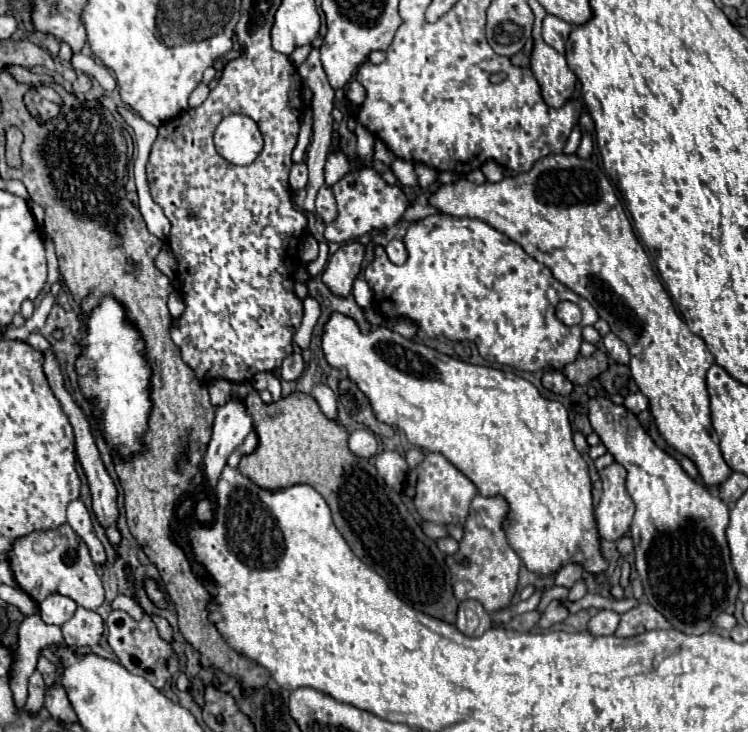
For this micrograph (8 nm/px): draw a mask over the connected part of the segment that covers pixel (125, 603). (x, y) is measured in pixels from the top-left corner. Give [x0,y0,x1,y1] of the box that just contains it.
[112,596,142,616]

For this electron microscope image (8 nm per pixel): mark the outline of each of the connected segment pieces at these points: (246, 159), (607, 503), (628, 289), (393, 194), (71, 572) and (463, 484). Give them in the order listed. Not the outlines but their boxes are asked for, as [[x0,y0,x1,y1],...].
[[214,114,262,166],[596,462,634,540],[430,154,732,488],[324,166,408,244],[8,524,104,610],[410,454,478,524]]

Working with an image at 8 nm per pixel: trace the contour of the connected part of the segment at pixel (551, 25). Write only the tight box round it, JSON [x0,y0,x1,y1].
[542,14,572,54]

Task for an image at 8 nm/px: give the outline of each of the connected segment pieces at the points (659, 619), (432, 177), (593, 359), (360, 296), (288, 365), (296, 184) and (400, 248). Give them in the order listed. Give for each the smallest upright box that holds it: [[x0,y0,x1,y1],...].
[[616,604,670,638],[416,164,438,188],[564,350,608,384],[352,278,372,308],[280,352,306,380],[290,162,308,190],[386,240,408,264]]

